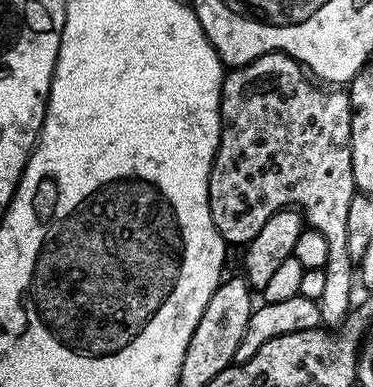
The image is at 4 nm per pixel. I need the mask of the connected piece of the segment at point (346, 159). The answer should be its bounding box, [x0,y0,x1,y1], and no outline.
[208,51,357,329]

